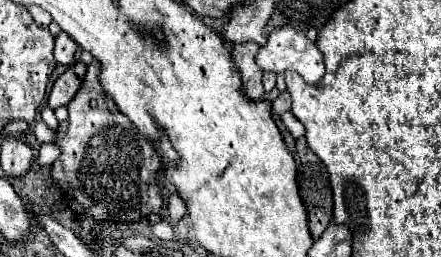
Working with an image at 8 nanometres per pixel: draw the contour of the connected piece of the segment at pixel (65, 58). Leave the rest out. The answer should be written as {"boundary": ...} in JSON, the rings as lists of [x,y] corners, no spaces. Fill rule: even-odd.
{"boundary":[[[60,32],[56,36],[56,46],[54,46],[54,58],[58,64],[70,64],[72,58],[74,58],[74,52],[76,52],[76,42],[66,34],[66,32]]]}

